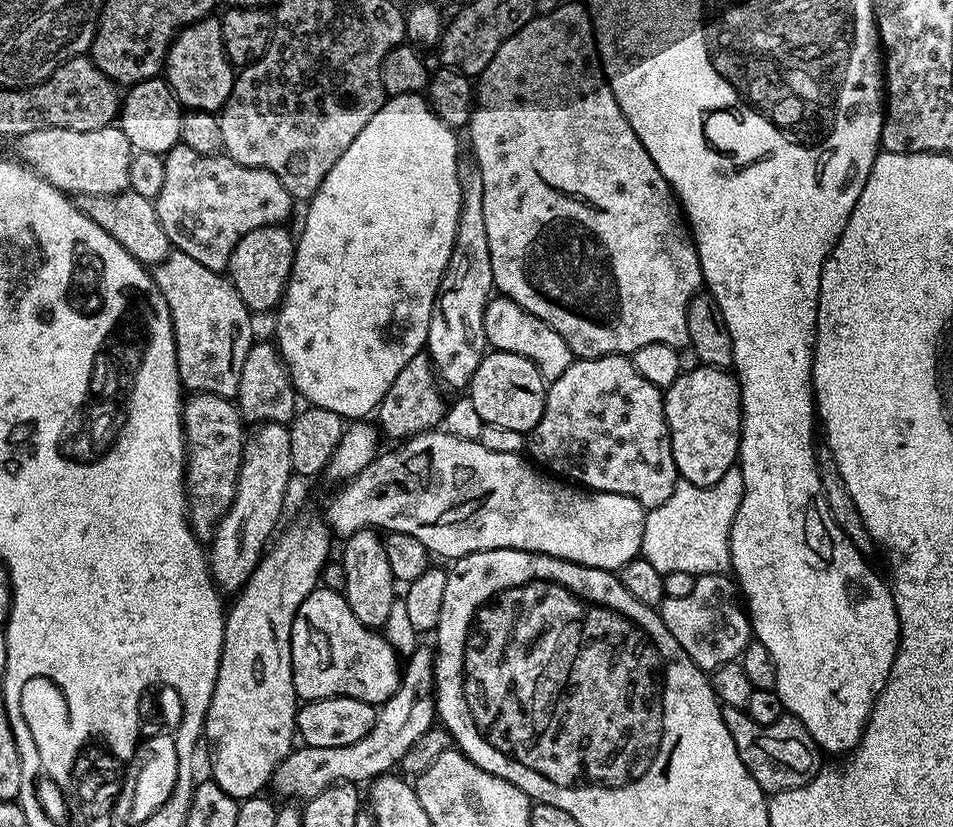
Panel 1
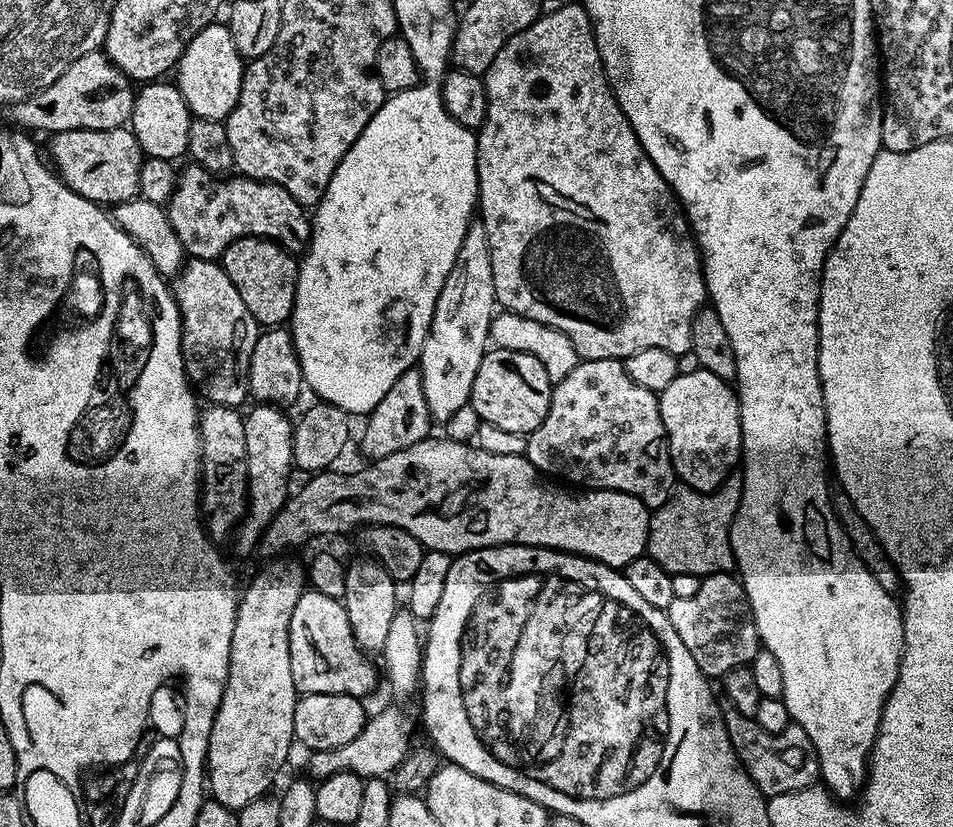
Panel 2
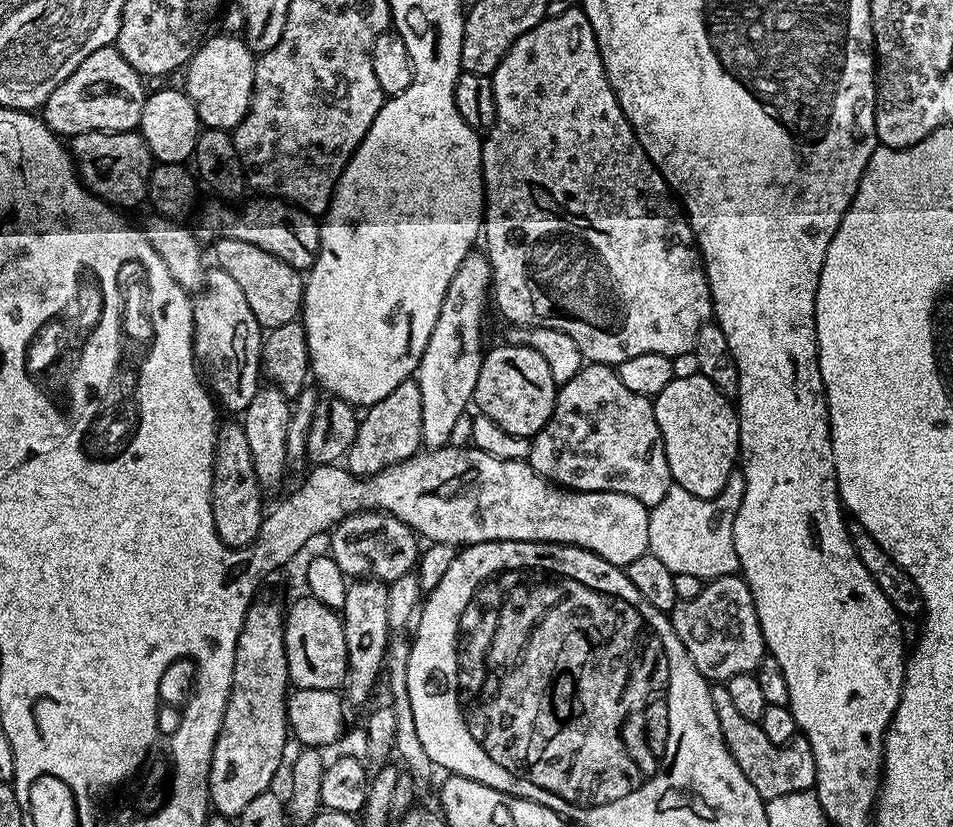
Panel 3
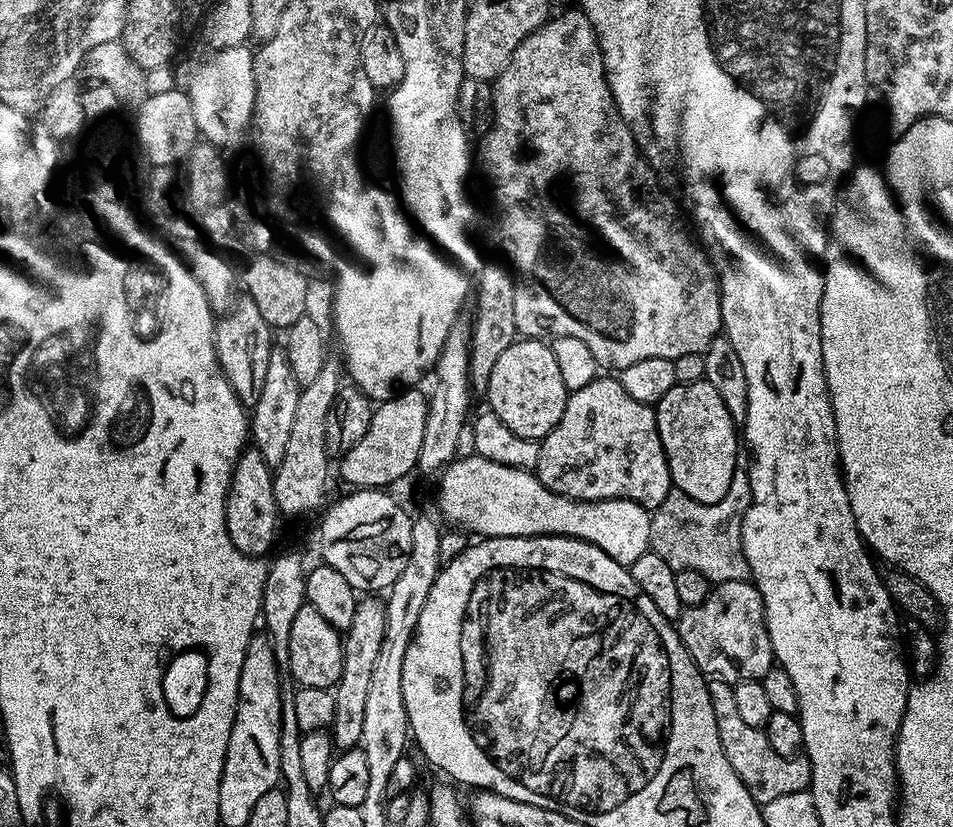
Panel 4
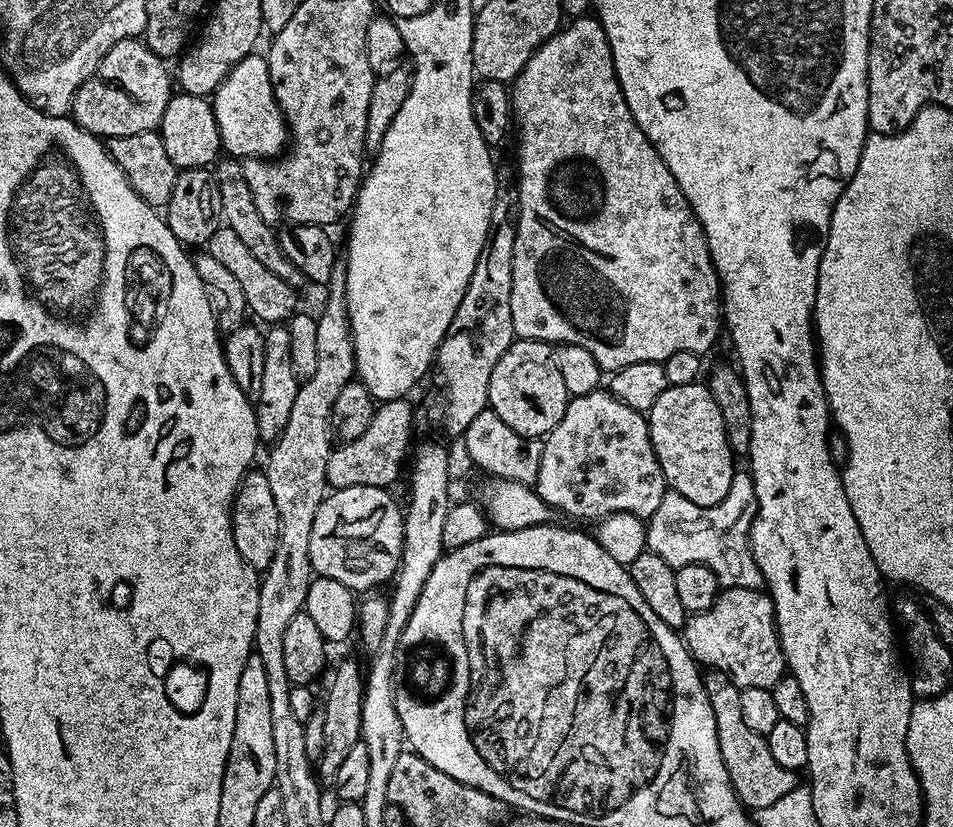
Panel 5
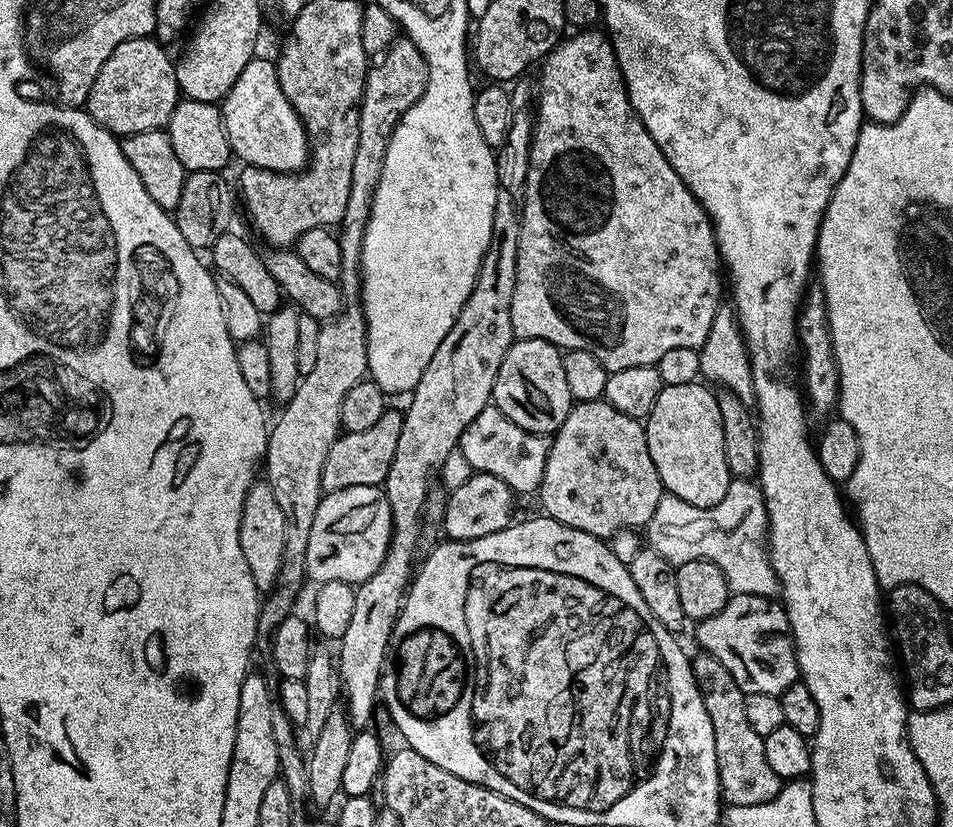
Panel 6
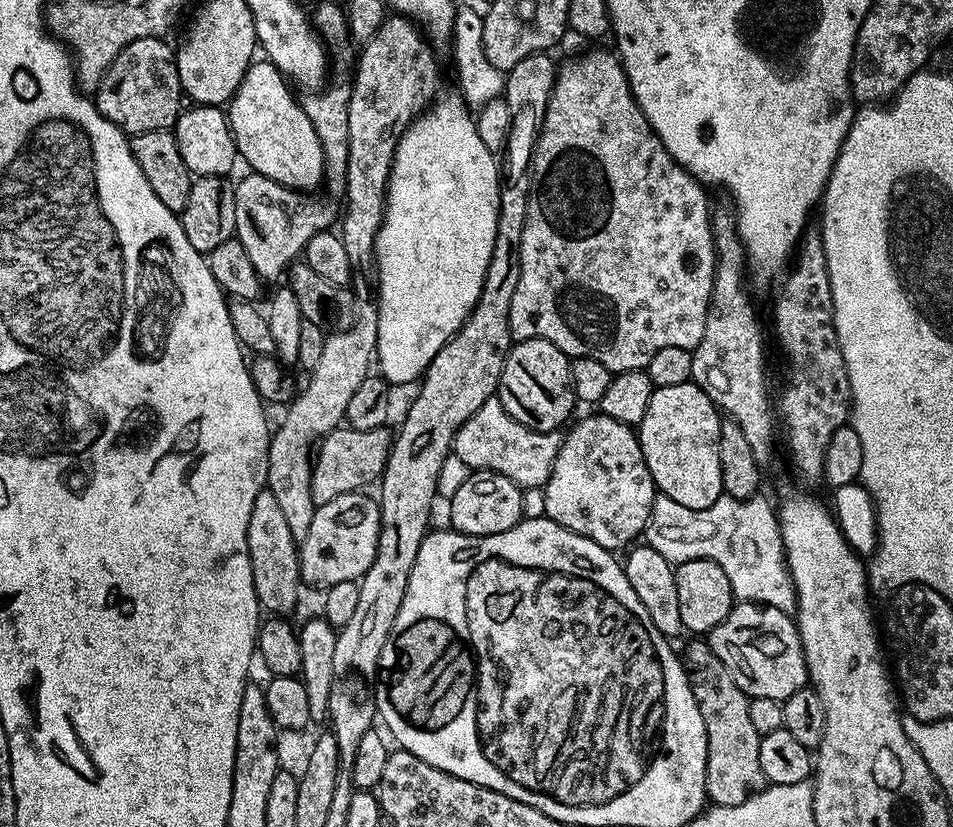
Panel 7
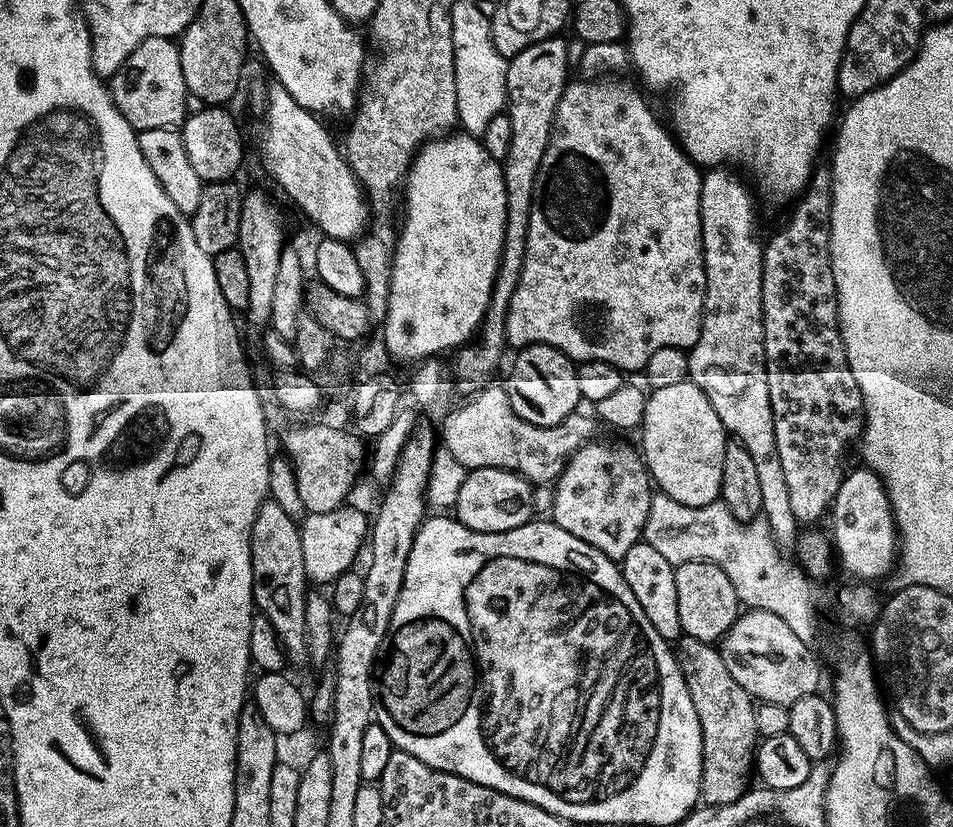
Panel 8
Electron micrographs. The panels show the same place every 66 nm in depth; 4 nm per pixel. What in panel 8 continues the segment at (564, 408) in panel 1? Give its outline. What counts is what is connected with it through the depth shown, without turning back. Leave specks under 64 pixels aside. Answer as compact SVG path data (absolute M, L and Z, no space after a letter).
M593 438L583 444L568 460L568 465L554 482L552 492L552 513L550 519L566 534L574 534L574 538L582 538L594 550L606 554L611 560L623 561L626 550L630 546L641 543L646 518L650 514L650 502L654 495L654 485L644 466L643 455L635 447L628 444L615 444L612 440Z

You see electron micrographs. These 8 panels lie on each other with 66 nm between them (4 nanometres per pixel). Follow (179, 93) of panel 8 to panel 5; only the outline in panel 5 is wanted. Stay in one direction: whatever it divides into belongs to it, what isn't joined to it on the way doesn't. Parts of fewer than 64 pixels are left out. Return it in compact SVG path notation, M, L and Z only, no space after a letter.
M143 39L118 42L102 58L96 75L82 82L72 100L71 119L101 138L159 129L162 114L174 95L174 80L171 75L168 77L164 64L165 61L155 56Z

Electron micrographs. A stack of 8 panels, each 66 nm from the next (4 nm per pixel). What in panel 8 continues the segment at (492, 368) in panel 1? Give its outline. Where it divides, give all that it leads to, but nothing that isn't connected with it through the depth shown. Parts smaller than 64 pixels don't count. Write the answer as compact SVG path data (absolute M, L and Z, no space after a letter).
M530 344L527 348L519 349L515 355L516 361L512 364L512 373L508 376L506 387L510 406L514 406L514 414L518 414L518 418L526 422L534 422L534 426L554 426L562 422L562 418L566 418L581 407L577 365L569 356L562 354L562 350L545 344Z

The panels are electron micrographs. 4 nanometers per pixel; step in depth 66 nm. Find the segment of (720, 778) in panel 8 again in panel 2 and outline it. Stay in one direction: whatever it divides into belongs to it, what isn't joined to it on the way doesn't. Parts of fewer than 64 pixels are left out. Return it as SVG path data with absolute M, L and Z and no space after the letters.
M730 707L723 709L726 734L736 751L736 757L746 770L746 774L758 786L758 790L766 798L797 792L803 788L813 787L820 775L820 763L814 750L814 742L806 738L806 730L796 724L789 724L782 734L770 734L758 726L750 716L738 714L738 710Z

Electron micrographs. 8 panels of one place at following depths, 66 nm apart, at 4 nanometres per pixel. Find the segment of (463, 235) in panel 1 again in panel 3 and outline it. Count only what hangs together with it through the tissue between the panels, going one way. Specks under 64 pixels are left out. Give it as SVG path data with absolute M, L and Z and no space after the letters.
M473 250L461 260L460 265L456 268L456 273L450 278L450 286L446 290L446 294L442 298L442 310L438 310L438 322L434 322L434 330L430 334L430 342L426 342L426 350L422 354L420 364L415 370L414 379L416 385L420 388L422 394L422 444L425 449L431 450L433 448L445 447L452 439L452 431L458 422L458 418L462 418L469 411L470 405L473 403L472 395L474 394L474 386L478 382L478 370L484 361L484 354L486 351L486 343L484 344L484 307L490 304L490 289L492 287L492 267L488 261L487 255L483 251Z

